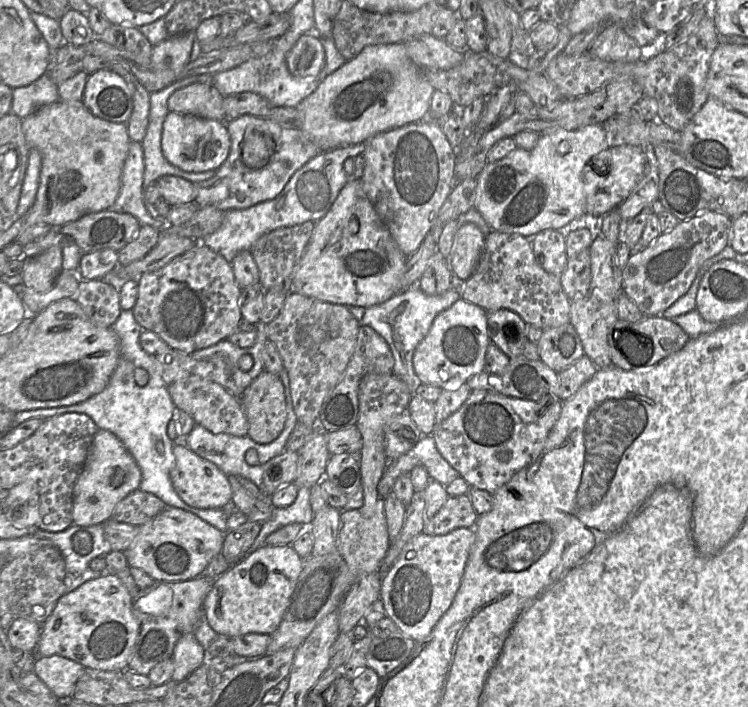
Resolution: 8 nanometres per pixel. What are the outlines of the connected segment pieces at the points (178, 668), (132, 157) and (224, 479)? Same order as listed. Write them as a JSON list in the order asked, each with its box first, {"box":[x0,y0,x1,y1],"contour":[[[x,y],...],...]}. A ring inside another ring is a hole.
[{"box":[172,633,207,682],"contour":[[[193,633],[182,635],[177,641],[173,656],[172,680],[180,682],[206,662],[207,653]]]},{"box":[109,141,172,230],"contour":[[[131,141],[128,156],[122,170],[120,192],[109,210],[131,214],[137,218],[141,225],[148,225],[161,230],[172,224],[169,224],[168,221],[157,220],[149,214],[143,193],[144,170],[142,144]]]},{"box":[170,438,232,509],"contour":[[[185,438],[173,445],[175,463],[170,479],[178,496],[189,506],[199,509],[222,509],[232,502],[232,489],[228,476],[215,464],[200,457],[185,445]]]}]

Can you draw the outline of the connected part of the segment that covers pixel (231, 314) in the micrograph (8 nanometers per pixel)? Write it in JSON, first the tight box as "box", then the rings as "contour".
{"box":[132,244,241,354],"contour":[[[198,244],[159,270],[138,279],[138,297],[132,308],[137,323],[154,332],[169,347],[184,354],[226,340],[239,326],[241,288],[231,263],[209,247]]]}

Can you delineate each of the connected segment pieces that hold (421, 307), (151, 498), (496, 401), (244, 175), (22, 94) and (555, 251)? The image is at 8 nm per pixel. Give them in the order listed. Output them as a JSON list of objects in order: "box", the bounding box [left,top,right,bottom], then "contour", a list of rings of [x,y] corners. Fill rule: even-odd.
[{"box":[360,284,461,395],"contour":[[[417,284],[405,289],[388,301],[366,308],[360,326],[373,328],[388,343],[394,357],[394,372],[409,387],[414,395],[420,380],[413,366],[413,355],[418,344],[428,334],[435,318],[444,310],[451,307],[461,296],[450,288],[441,295],[430,296],[420,290]]]},{"box":[112,489,166,526],"contour":[[[137,489],[116,505],[112,518],[117,522],[141,526],[166,507],[166,504],[154,494]]]},{"box":[432,389,563,495],"contour":[[[483,389],[472,390],[455,413],[435,425],[432,436],[439,453],[470,487],[486,490],[493,495],[509,482],[513,475],[537,459],[561,415],[562,404],[563,401],[553,395],[546,395],[542,400],[534,402]]]},{"box":[194,115,322,210],"contour":[[[242,115],[226,120],[231,139],[231,148],[226,161],[216,174],[205,181],[194,183],[197,190],[195,203],[199,207],[214,206],[220,210],[242,210],[278,196],[294,173],[322,150],[299,128],[284,128],[267,117]],[[254,133],[262,134],[265,145],[271,150],[269,161],[260,168],[248,167],[242,159],[243,145]]]},{"box":[11,73,60,119],"contour":[[[48,73],[28,86],[12,90],[11,113],[23,119],[45,105],[60,100],[58,86]]]},{"box":[531,229,568,277],"contour":[[[545,229],[531,238],[531,243],[539,265],[546,272],[560,277],[568,262],[564,232]]]}]

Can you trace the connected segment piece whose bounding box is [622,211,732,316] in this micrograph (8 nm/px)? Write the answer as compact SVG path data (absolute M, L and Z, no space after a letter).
M706 211L680 221L671 232L661 233L648 247L632 252L622 270L623 292L644 315L661 315L686 294L702 264L730 245L731 232L732 219L719 212Z

